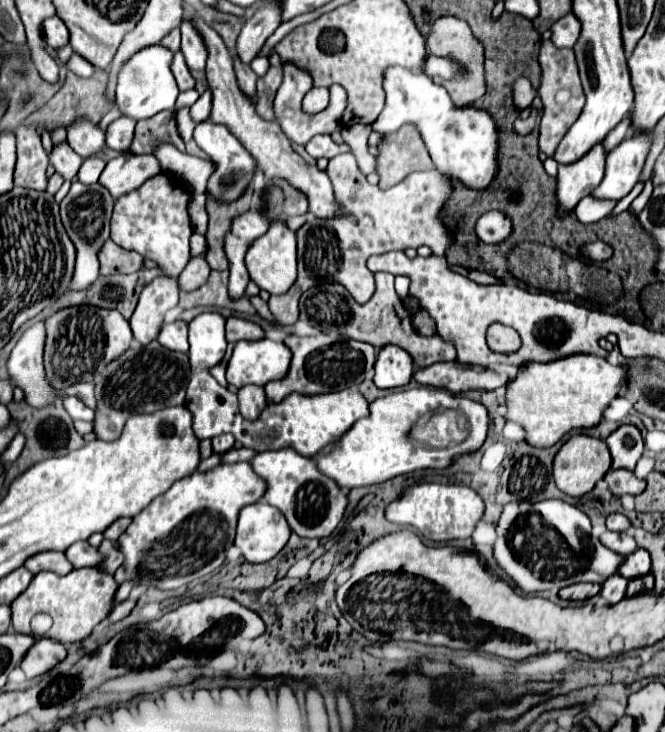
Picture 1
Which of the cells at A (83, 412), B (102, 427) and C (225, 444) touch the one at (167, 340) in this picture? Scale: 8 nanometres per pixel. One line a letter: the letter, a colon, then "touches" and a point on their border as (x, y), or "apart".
A: apart
B: touches (170, 349)
C: apart

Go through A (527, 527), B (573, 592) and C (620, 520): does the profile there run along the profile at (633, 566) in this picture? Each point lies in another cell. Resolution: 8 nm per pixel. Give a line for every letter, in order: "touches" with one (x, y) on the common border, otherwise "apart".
A: touches (620, 565)
B: apart
C: apart

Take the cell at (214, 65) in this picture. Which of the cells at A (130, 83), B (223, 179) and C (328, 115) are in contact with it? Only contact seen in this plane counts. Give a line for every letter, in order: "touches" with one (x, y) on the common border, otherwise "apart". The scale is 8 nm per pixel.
A: apart
B: touches (236, 139)
C: touches (282, 131)

